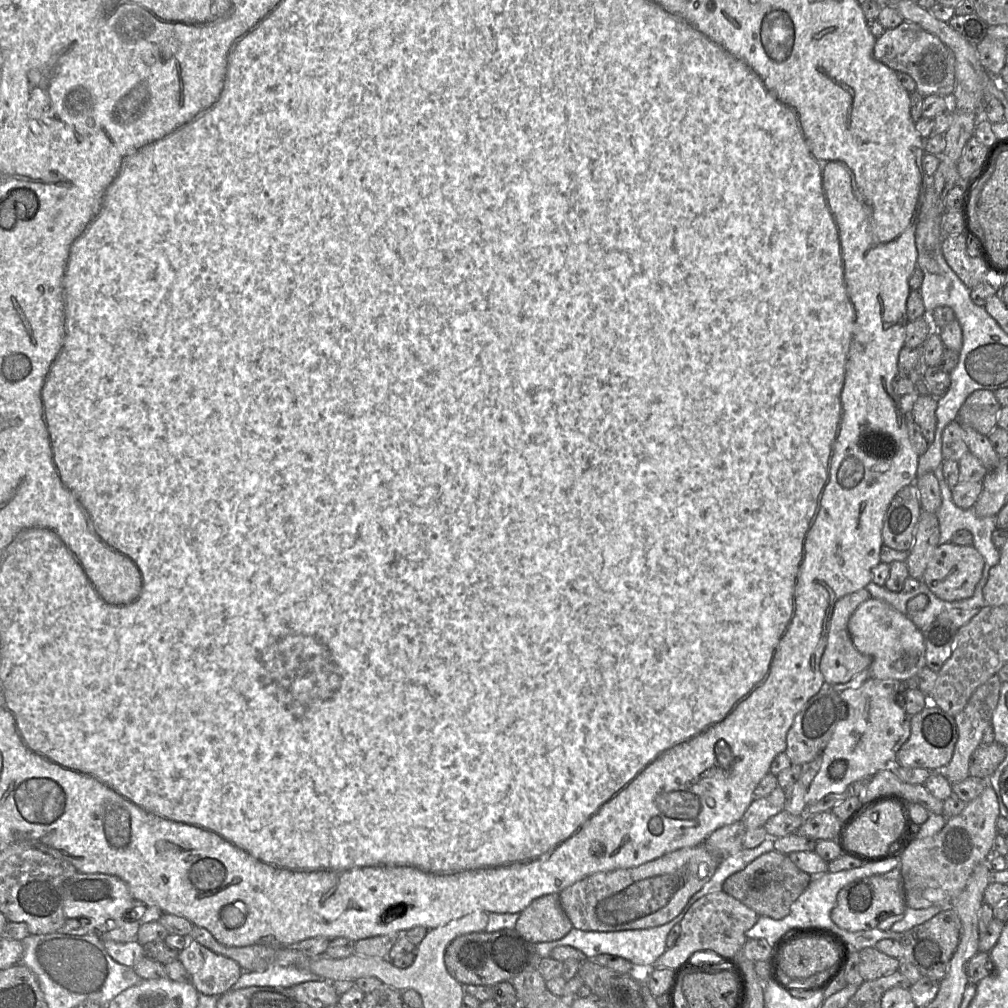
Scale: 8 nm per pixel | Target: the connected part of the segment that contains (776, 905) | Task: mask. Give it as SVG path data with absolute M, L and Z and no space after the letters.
M771 851L760 855L743 870L729 876L723 883L722 890L759 916L779 920L789 914L791 905L807 888L811 877L799 869L787 854Z

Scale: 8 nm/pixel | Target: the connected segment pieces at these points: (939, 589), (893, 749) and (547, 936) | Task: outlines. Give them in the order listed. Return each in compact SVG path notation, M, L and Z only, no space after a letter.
M952 542L939 544L929 560L922 581L938 598L957 601L973 595L984 568L984 558L973 545L957 545Z
M869 677L860 687L849 688L839 693L847 706L847 714L836 726L834 733L822 752L822 763L817 775L807 788L806 805L813 804L831 793L842 793L855 781L872 777L877 772L896 765L896 754L910 736L910 720L906 721L906 711L900 706L903 681L875 679Z
M547 894L526 907L514 930L533 944L550 942L564 937L573 925L564 912L559 894Z

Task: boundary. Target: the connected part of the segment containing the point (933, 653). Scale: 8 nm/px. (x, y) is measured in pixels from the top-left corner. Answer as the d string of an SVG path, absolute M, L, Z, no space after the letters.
M935 620L927 628L921 629L925 642L926 666L931 670L938 672L950 657L956 641L957 630L958 628L949 620Z

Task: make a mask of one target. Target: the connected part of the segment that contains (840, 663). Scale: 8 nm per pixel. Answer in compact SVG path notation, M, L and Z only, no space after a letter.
M862 588L840 598L834 605L829 620L829 630L825 649L819 664L820 672L824 678L824 681L829 685L846 683L851 680L853 676L865 669L869 669L870 667L872 662L871 657L859 652L852 642L848 631L848 621L857 607L871 597L872 596L869 591Z

